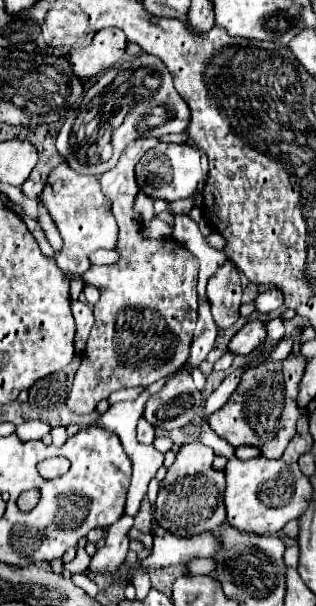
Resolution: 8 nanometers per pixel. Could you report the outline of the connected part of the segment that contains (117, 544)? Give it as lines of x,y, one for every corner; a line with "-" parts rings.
123,515
119,521
115,521
111,527
107,527
105,533
105,547
99,549
89,565
89,571
115,571
119,563
125,561
125,555
129,551
129,529
133,527
133,517

